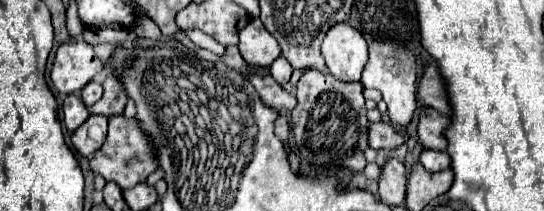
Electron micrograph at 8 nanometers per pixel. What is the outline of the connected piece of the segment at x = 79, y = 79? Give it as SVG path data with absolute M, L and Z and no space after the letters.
M85 40L63 42L55 54L51 82L61 94L79 92L95 74L103 70L93 46Z

